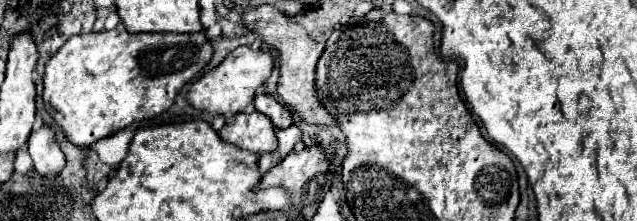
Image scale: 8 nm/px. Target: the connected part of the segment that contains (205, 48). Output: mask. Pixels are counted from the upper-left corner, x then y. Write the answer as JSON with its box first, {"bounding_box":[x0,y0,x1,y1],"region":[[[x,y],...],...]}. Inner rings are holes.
{"bounding_box":[44,22,214,146],"region":[[[120,22],[114,30],[108,30],[108,32],[90,32],[90,34],[80,34],[80,36],[72,36],[46,64],[46,72],[44,72],[44,102],[48,108],[52,108],[54,112],[54,120],[62,126],[62,130],[68,134],[68,140],[72,140],[72,144],[76,146],[92,146],[96,140],[104,138],[104,136],[110,136],[114,132],[118,132],[120,128],[126,128],[130,126],[132,122],[136,122],[136,118],[140,120],[146,120],[146,118],[154,118],[162,112],[166,112],[174,100],[176,100],[176,94],[182,90],[182,86],[192,80],[200,70],[204,70],[210,60],[212,60],[212,54],[214,54],[214,46],[212,46],[212,40],[206,36],[206,30],[202,32],[192,32],[192,34],[164,34],[164,36],[156,36],[156,34],[132,34],[124,28],[124,24]]]}

